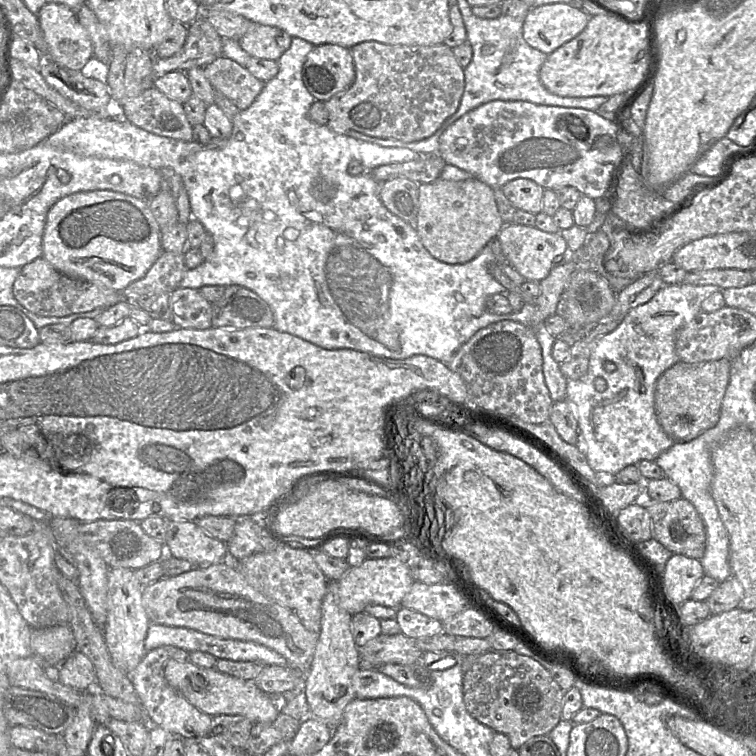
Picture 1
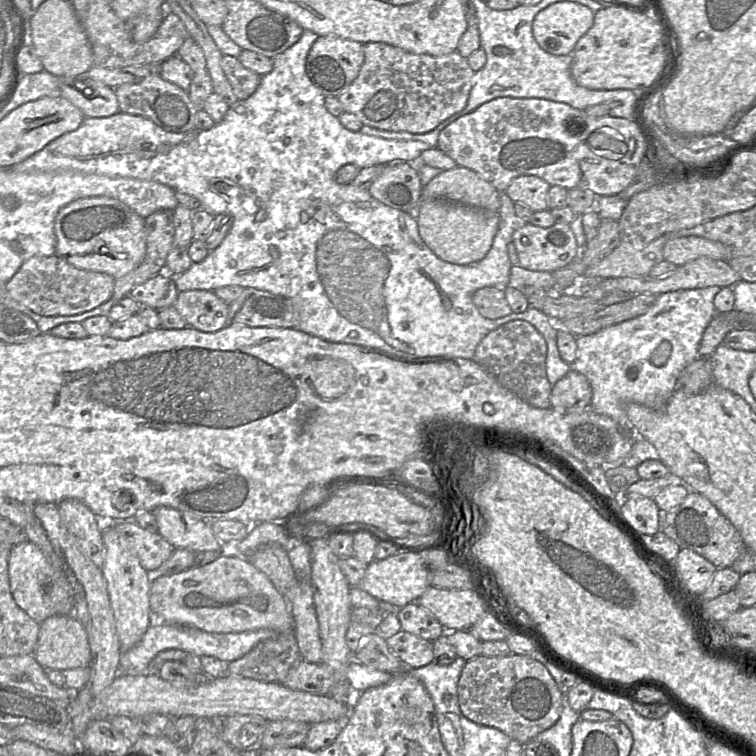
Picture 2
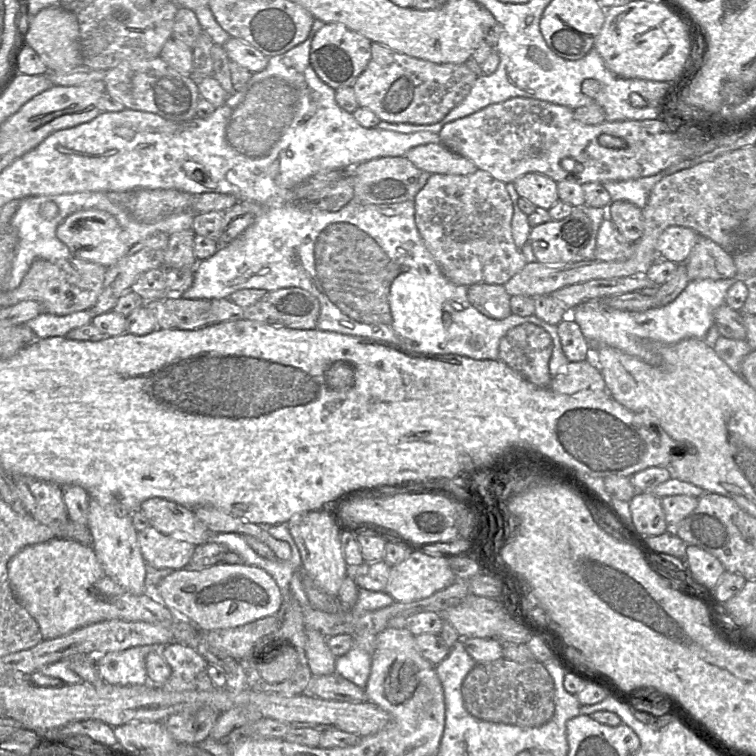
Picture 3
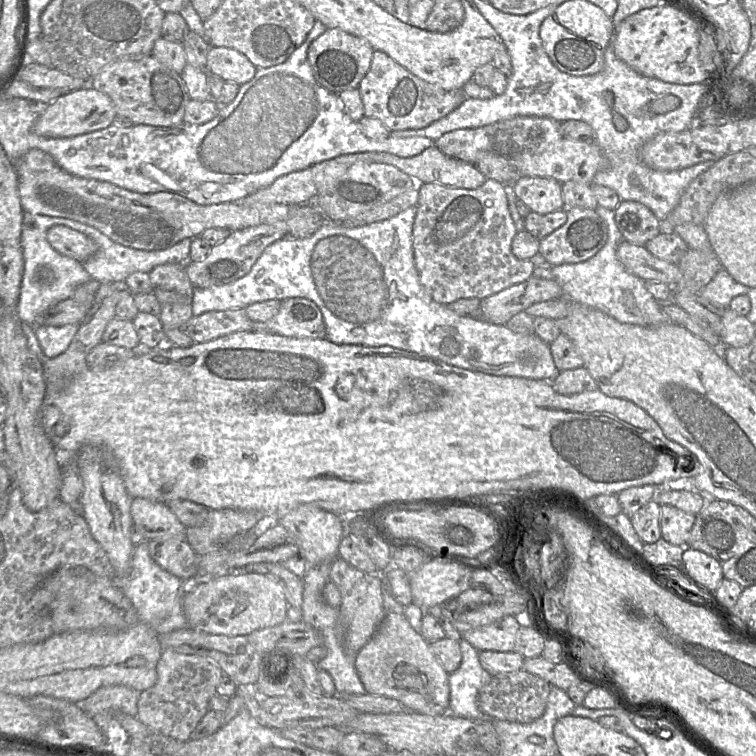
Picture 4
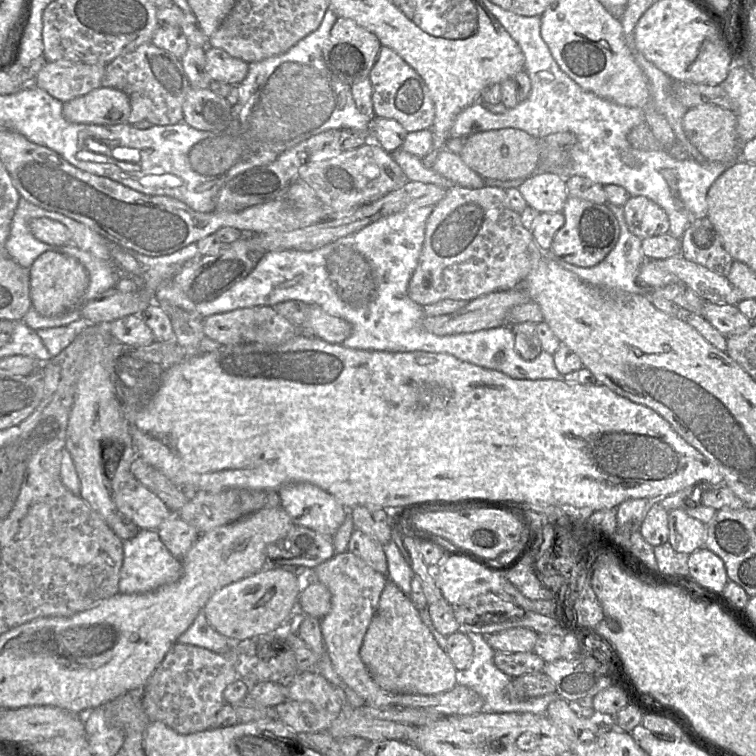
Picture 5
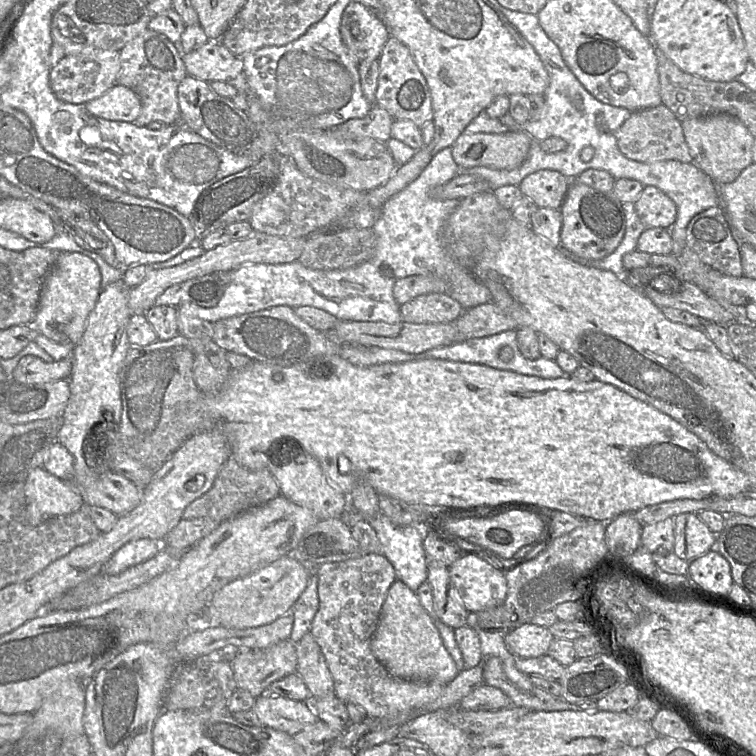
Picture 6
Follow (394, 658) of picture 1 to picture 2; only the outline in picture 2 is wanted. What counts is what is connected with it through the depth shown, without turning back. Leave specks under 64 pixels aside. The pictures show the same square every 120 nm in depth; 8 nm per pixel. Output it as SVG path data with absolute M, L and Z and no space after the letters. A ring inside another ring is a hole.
M402 630L386 638L386 642L407 669L420 668L435 660L433 642L409 632Z

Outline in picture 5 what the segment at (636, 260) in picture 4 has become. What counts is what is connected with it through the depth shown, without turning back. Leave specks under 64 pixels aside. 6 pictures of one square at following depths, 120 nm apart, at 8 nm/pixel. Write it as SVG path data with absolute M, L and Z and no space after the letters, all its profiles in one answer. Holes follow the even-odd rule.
M682 255L656 260L656 266L675 275L703 301L715 304L737 305L739 292L727 277L704 266L686 260Z

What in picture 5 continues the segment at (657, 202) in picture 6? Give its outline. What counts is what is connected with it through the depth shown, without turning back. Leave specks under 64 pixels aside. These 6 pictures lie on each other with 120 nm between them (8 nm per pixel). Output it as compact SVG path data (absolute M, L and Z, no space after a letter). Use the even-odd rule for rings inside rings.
M644 196L630 197L623 211L629 231L641 240L669 233L666 212Z

